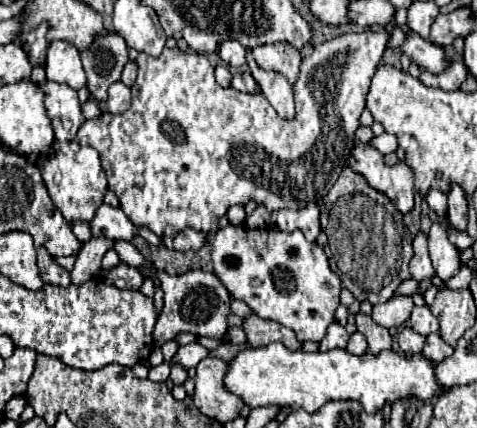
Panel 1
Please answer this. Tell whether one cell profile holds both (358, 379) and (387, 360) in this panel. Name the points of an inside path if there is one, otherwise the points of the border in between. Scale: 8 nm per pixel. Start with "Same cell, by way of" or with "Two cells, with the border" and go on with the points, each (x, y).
Same cell, by way of (376, 374)

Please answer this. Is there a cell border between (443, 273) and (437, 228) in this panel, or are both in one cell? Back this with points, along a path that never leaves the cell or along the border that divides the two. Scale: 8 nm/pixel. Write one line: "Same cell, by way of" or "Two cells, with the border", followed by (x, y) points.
Same cell, by way of (446, 251)

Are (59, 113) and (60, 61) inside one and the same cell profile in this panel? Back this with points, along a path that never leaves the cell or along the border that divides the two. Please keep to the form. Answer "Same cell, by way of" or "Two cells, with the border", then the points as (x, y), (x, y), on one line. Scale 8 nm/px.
Two cells, with the border (47, 80), (55, 81), (58, 83), (65, 83), (66, 85), (68, 85), (68, 87), (71, 87), (72, 89), (75, 89), (78, 92)

